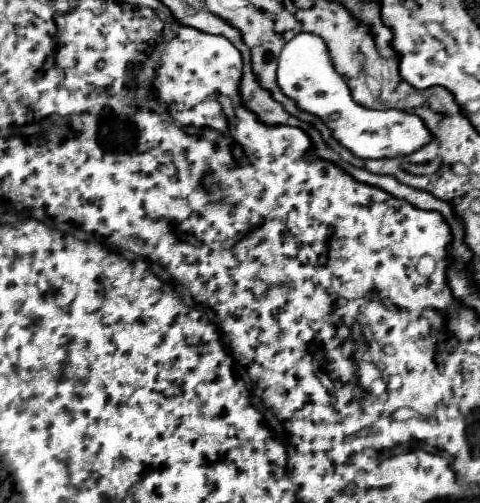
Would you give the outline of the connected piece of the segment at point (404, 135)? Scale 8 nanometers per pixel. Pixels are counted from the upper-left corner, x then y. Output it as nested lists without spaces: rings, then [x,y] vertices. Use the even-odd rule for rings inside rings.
[[[300,33],[284,45],[282,55],[278,57],[277,83],[286,97],[294,99],[302,111],[322,119],[332,131],[332,137],[360,159],[410,155],[432,139],[430,131],[416,115],[398,109],[374,111],[354,103],[346,81],[330,63],[326,43],[312,33]]]

